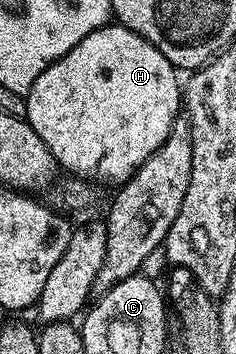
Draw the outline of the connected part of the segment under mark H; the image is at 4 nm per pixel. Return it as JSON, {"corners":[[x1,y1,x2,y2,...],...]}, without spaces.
{"corners":[[109,23,94,30,90,35,86,35,86,39,79,41,70,52,57,59,50,67,46,67,46,71,42,71,42,75,38,75,38,79,34,79,32,89,26,95,28,103,26,119,30,123,30,127,34,127,34,131,38,131,38,139,42,139,42,143,46,143,46,147,52,152,52,157,61,170,69,169,72,175,80,179,97,177,100,181,123,183,135,175,136,168,142,163,146,163,146,159,150,159,150,155,154,155,154,151,158,151,158,147,162,147,162,143,170,135,172,125,178,120,178,114,182,109,182,81,176,76,178,76,176,66,171,65,166,59,166,55,162,55,162,51,158,51,158,47,154,47,152,42,146,40,142,35,130,31,122,24]]}

